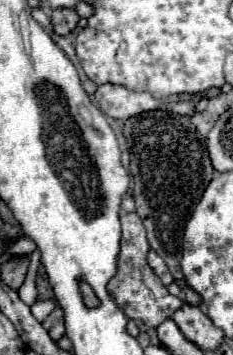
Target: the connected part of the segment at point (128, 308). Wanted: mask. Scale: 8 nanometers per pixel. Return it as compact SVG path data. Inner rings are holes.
M121 213L121 251L117 257L117 273L107 283L107 291L129 319L141 319L145 325L157 327L165 319L173 317L173 313L183 305L183 301L179 297L173 297L161 283L161 279L153 273L153 269L147 265L147 253L149 243L139 215Z

